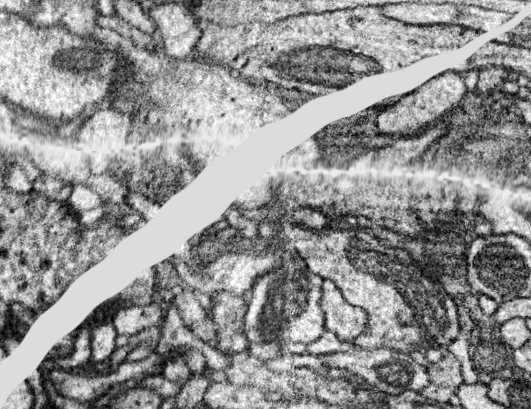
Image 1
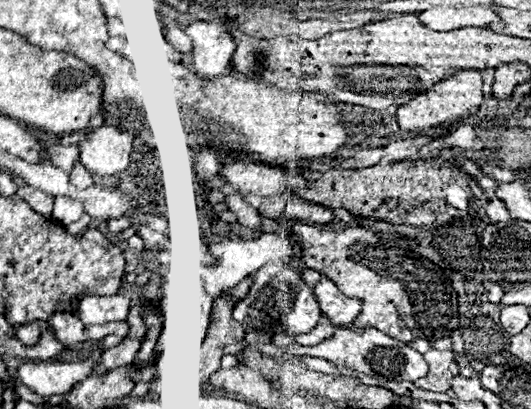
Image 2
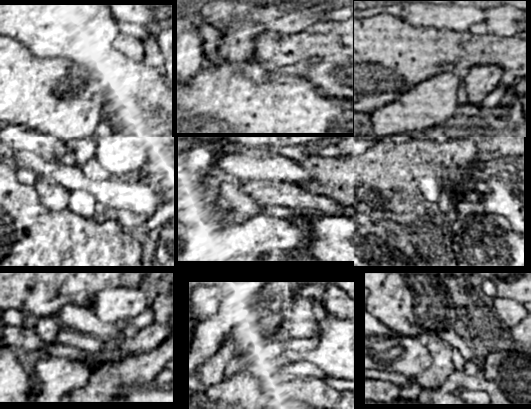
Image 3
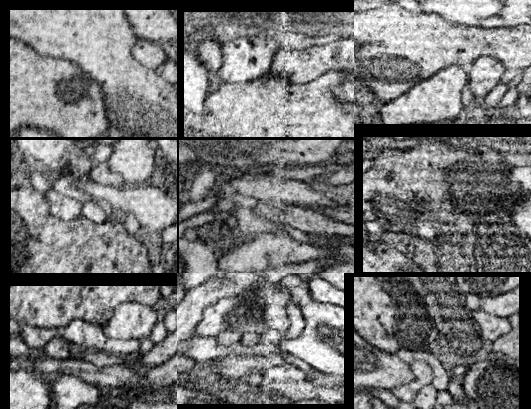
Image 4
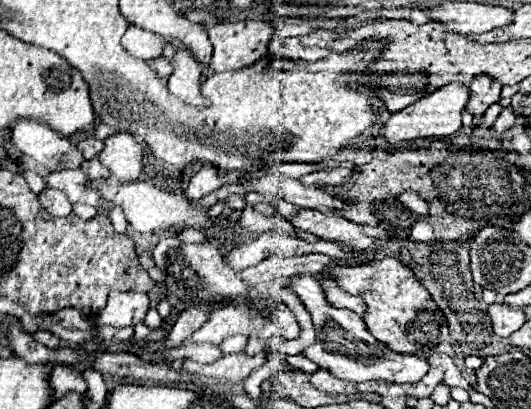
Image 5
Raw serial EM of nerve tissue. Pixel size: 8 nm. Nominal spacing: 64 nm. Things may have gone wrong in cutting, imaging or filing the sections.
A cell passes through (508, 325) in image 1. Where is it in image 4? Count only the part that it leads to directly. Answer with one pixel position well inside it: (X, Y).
(492, 327)

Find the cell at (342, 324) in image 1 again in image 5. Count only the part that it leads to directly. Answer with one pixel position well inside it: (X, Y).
(337, 298)

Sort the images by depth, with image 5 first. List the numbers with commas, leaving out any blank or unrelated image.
5, 4, 3, 2, 1

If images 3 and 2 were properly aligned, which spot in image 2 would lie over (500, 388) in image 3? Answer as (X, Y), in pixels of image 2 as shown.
(496, 397)

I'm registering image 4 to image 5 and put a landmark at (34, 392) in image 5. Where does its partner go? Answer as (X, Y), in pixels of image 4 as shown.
(43, 405)

